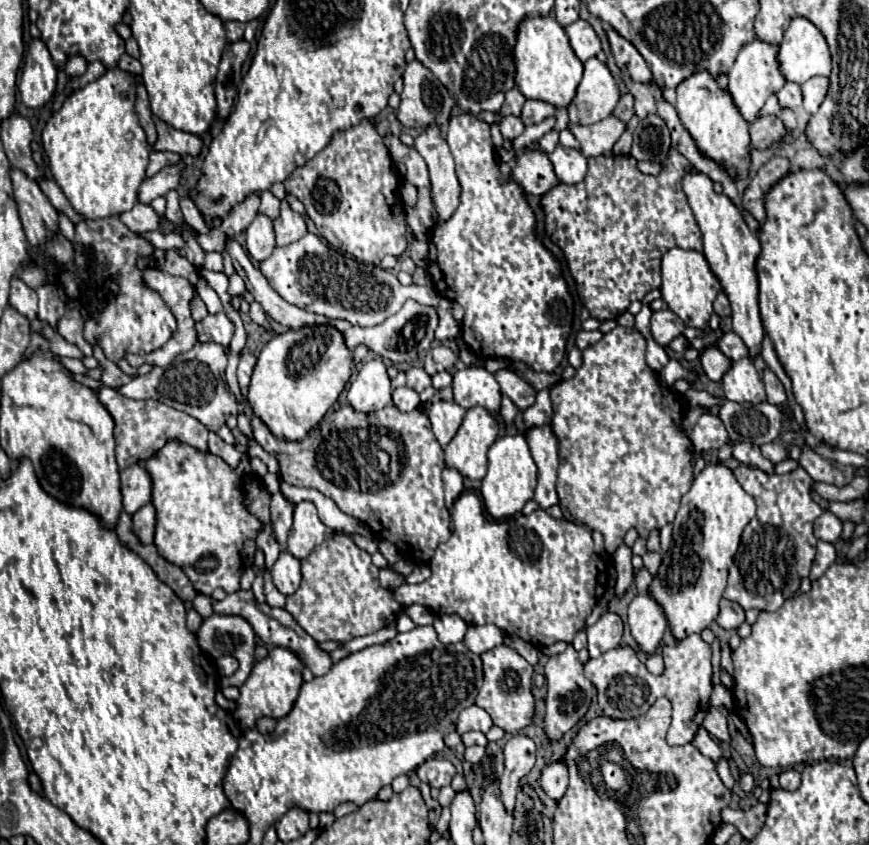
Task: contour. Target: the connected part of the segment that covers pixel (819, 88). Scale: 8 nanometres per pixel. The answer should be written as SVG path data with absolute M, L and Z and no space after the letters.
M813 77L801 85L803 89L803 109L807 113L817 113L829 91L829 77Z

